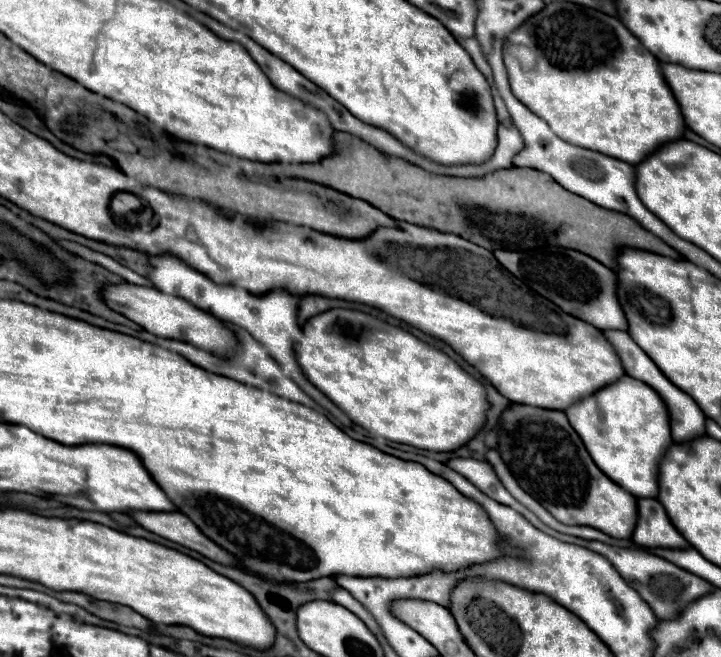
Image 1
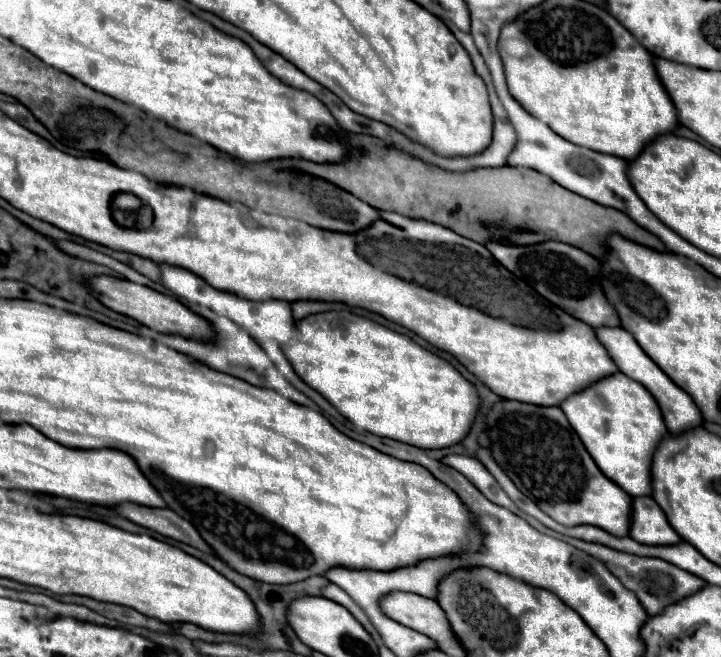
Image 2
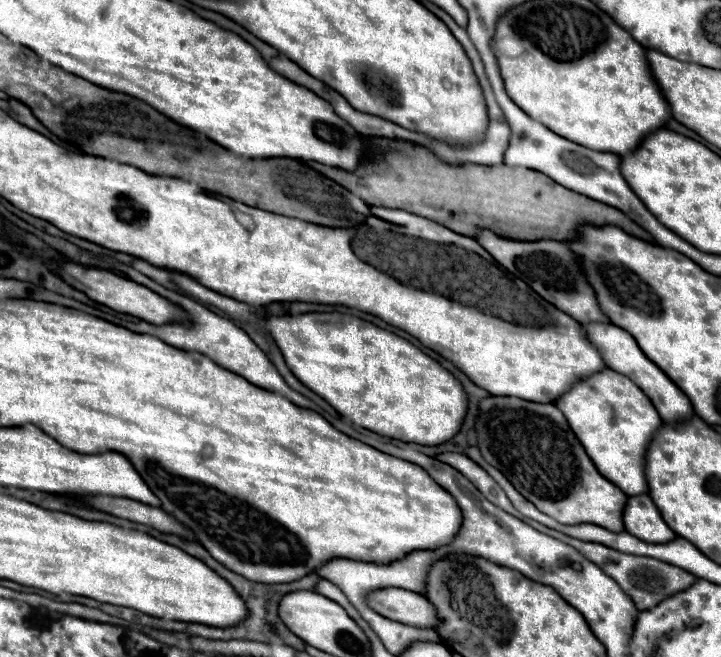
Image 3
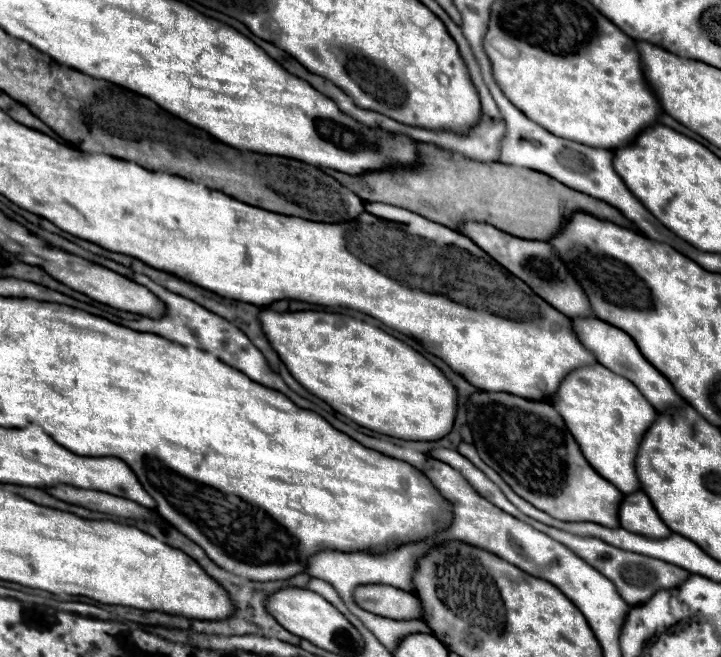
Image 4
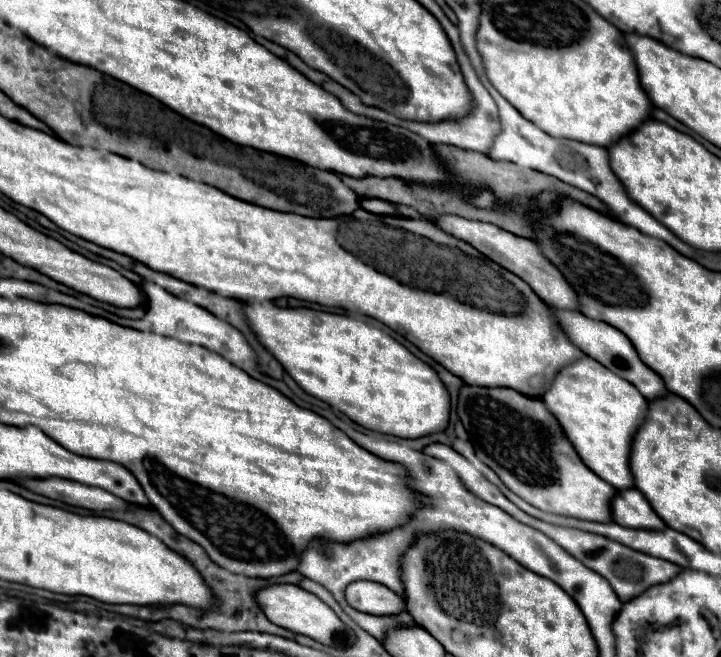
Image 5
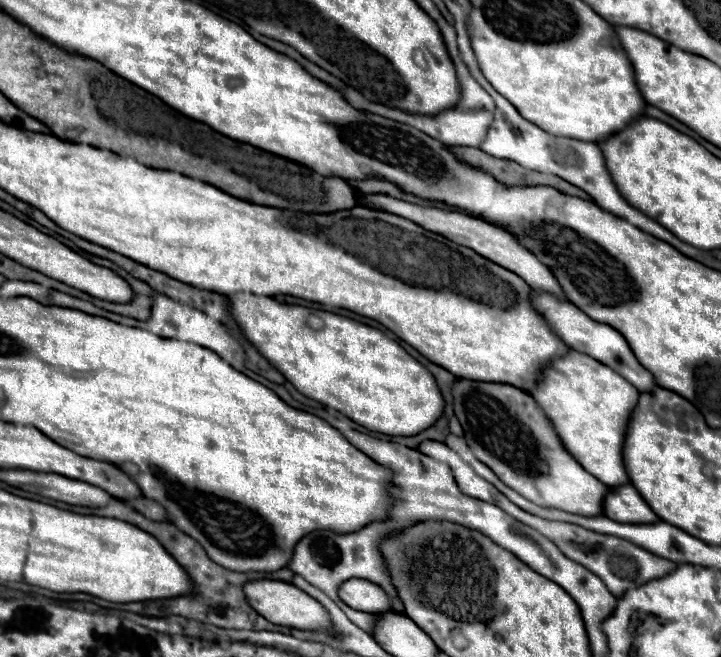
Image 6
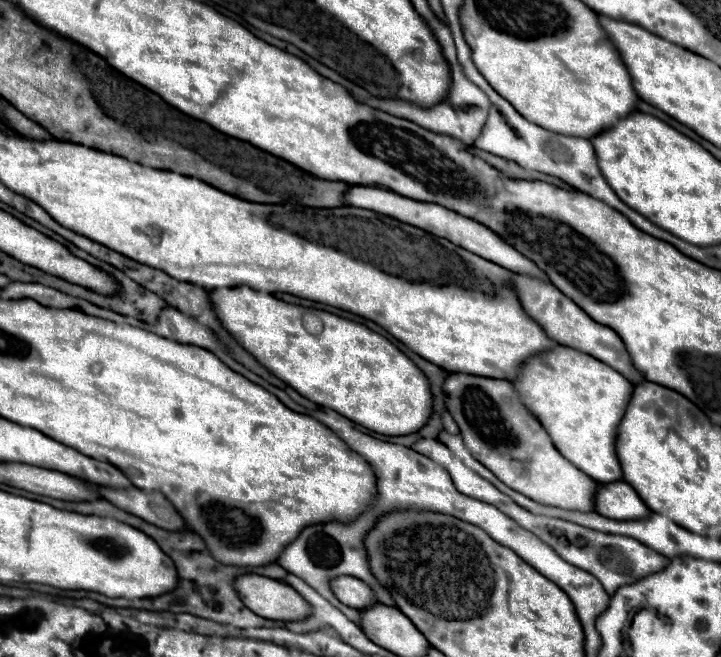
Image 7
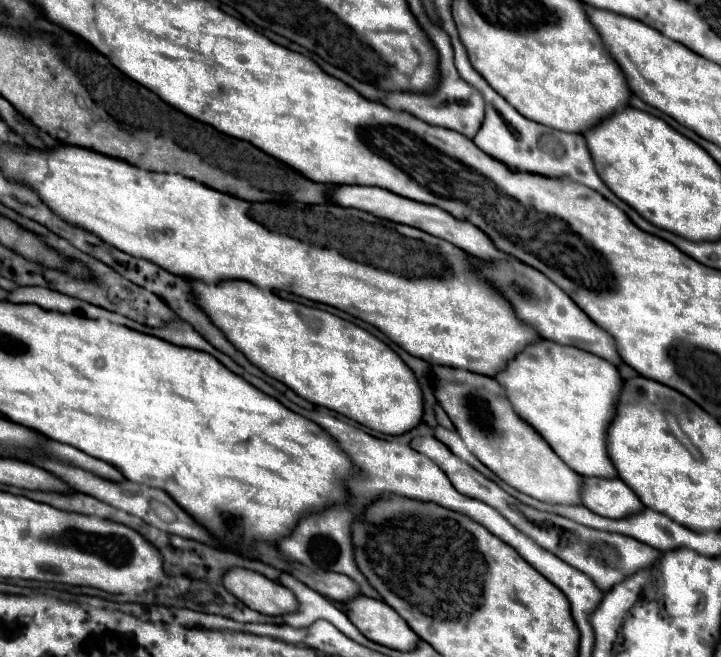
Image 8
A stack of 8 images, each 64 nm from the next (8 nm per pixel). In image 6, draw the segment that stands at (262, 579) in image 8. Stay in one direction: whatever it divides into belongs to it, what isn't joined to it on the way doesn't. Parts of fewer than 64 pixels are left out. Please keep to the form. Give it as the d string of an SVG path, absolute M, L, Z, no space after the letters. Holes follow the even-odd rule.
M248 580L244 584L244 594L248 604L274 624L284 624L284 626L294 626L304 630L326 630L332 626L326 610L314 598L310 598L308 594L304 594L292 584L276 582L276 580Z

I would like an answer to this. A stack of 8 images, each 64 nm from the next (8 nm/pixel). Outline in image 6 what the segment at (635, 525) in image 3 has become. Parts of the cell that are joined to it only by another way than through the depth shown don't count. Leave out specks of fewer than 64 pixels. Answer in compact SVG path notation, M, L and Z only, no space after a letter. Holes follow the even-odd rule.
M632 484L612 486L604 496L602 506L604 516L626 524L652 524L652 520L658 518Z

